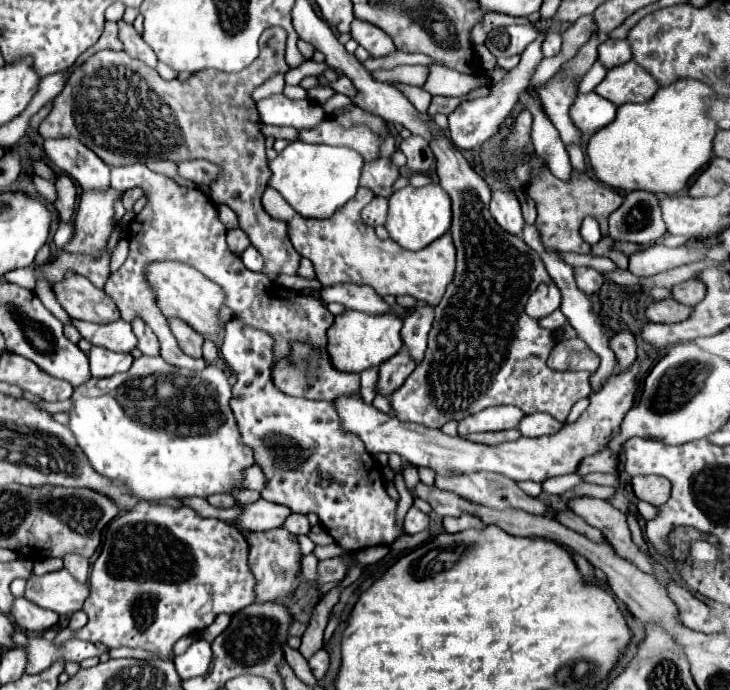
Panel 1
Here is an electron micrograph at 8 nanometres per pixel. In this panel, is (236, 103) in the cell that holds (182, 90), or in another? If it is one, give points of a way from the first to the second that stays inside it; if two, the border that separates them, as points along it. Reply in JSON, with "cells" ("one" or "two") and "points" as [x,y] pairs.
{"cells":"one","points":[[209,87]]}

